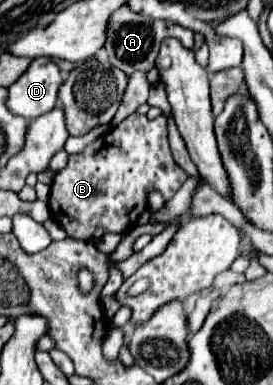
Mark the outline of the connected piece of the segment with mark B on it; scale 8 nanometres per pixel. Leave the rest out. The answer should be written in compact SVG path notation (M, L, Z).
M133 113L87 145L83 153L69 155L67 167L53 179L49 207L53 219L69 237L97 241L103 233L125 233L137 223L139 215L147 209L149 187L159 189L165 201L169 201L185 179L187 175L175 165L169 151L165 117L149 121L141 113Z

